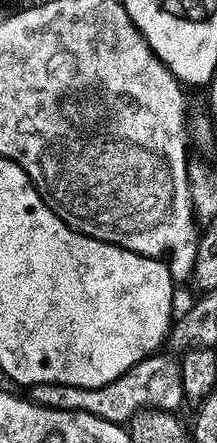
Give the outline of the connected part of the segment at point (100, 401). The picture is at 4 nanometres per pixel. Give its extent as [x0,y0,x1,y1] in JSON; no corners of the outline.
[30,352,185,424]

